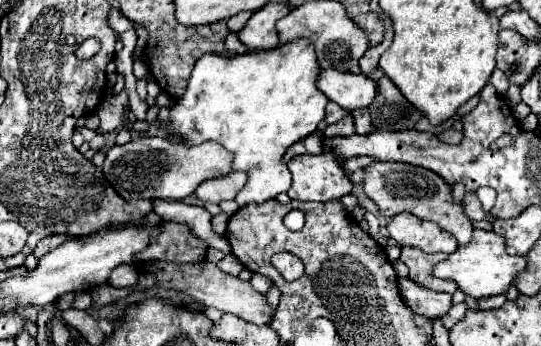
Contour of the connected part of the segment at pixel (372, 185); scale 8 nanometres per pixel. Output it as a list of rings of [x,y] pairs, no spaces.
[[[371,162],[365,168],[363,190],[367,198],[371,198],[383,216],[397,216],[401,212],[409,212],[419,216],[421,220],[437,222],[441,228],[451,232],[459,244],[467,244],[473,234],[471,220],[463,214],[461,204],[451,202],[451,188],[445,184],[441,176],[429,172],[425,168],[417,168],[403,162]]]

